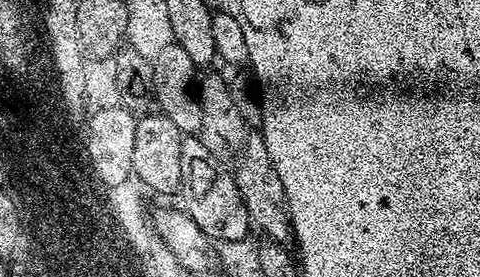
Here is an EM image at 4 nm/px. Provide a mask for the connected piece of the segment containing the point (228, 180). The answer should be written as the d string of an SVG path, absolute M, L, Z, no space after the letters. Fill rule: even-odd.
M184 135L181 142L181 182L179 192L183 196L182 211L187 213L199 229L212 241L248 239L249 221L245 202L239 196L234 175L211 153L211 148L198 135Z

